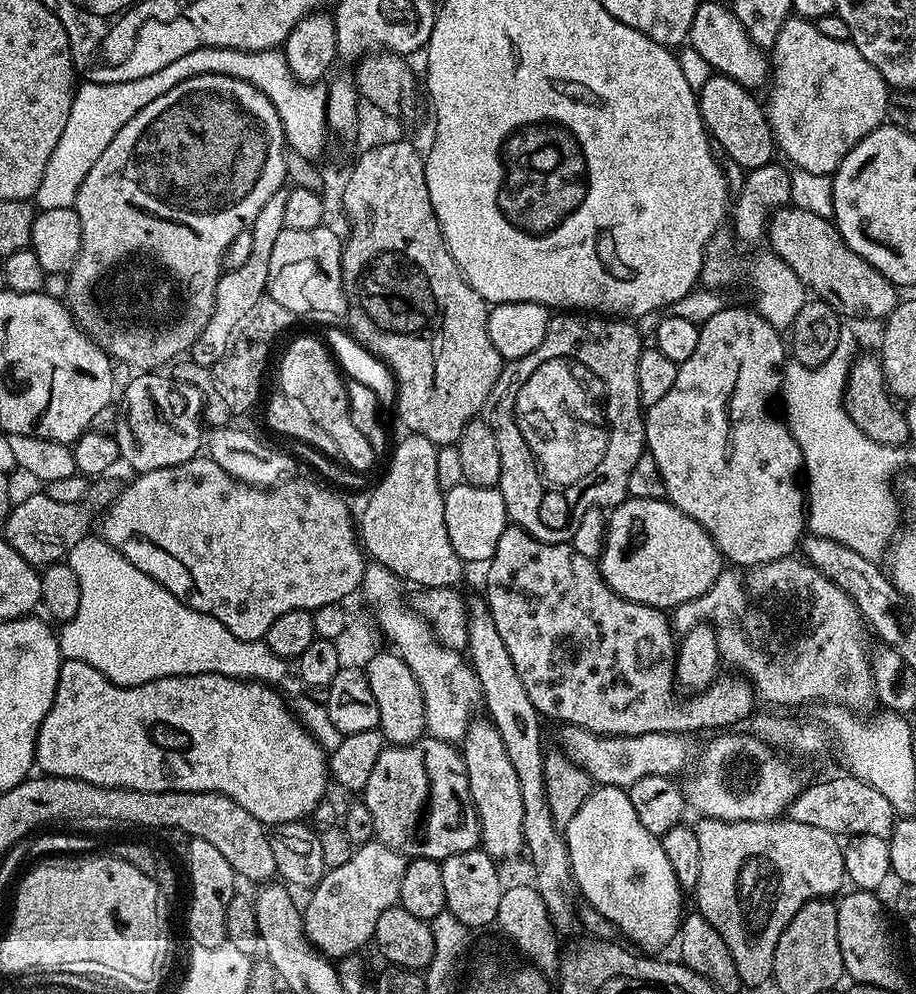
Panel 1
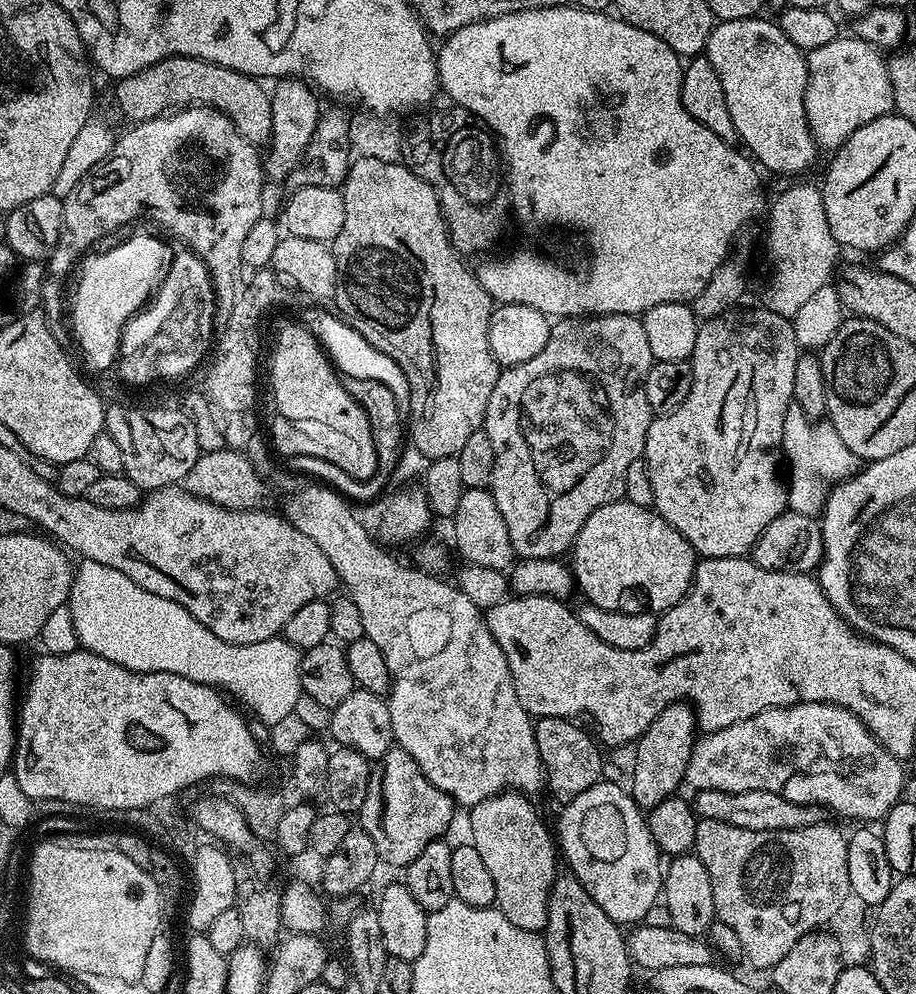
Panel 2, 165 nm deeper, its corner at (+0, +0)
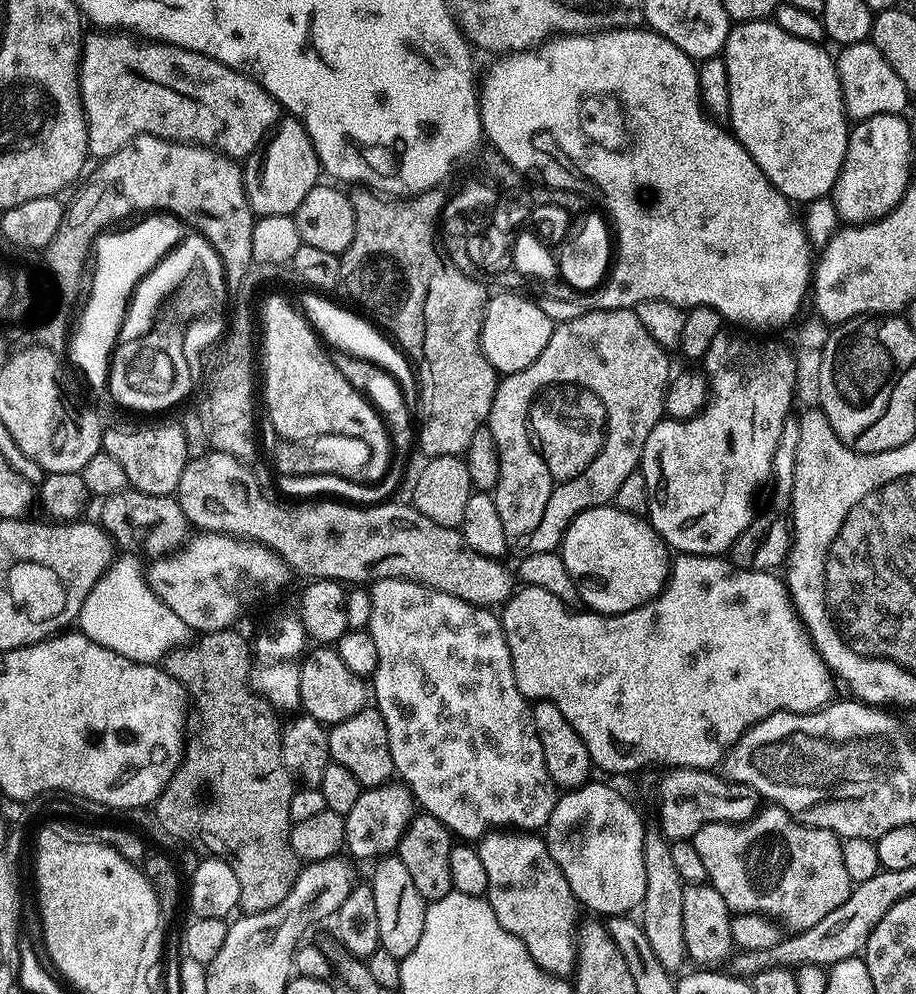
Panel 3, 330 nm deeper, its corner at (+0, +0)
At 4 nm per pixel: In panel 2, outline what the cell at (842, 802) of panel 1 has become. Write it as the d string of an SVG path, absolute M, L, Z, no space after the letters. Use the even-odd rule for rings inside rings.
M722 790L697 791L694 811L702 820L726 822L742 830L759 832L781 832L798 830L821 823L822 809L818 804L799 804L782 798L782 794L770 794L766 790L746 790L745 792L723 792Z

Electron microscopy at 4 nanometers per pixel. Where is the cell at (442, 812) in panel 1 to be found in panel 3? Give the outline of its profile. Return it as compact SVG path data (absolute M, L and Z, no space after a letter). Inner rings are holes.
M389 782L382 787L363 789L350 812L343 815L344 848L349 852L347 855L372 862L381 856L395 853L400 847L402 834L408 829L413 815L414 801L407 784Z

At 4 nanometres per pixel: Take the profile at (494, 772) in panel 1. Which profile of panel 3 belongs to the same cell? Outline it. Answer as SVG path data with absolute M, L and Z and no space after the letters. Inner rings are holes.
M492 832L479 841L478 851L488 879L486 899L494 914L498 914L498 922L530 950L530 958L534 958L542 970L552 976L568 978L576 971L582 905L574 890L570 890L566 874L562 874L558 862L554 862L547 839L538 837Z

